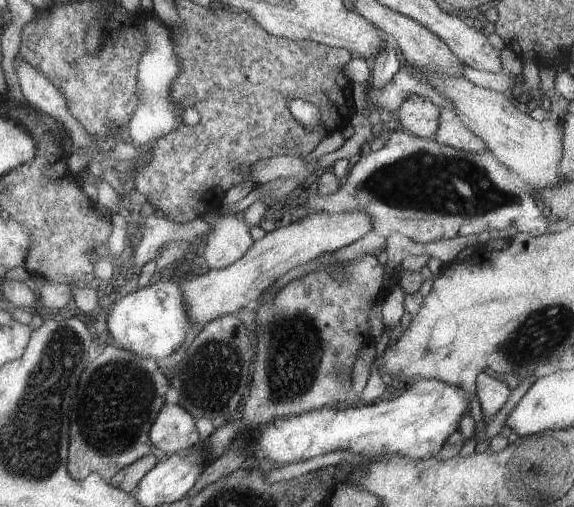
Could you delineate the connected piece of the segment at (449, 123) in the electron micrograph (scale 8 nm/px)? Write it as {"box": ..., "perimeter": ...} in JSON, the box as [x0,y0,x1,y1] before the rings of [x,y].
{"box":[433,109,487,155],"perimeter":[[[441,109],[441,125],[433,139],[441,145],[449,145],[459,151],[467,151],[467,153],[475,153],[475,155],[481,155],[487,151],[485,141],[481,141],[481,137],[477,137],[459,119],[459,115],[453,109]]]}

